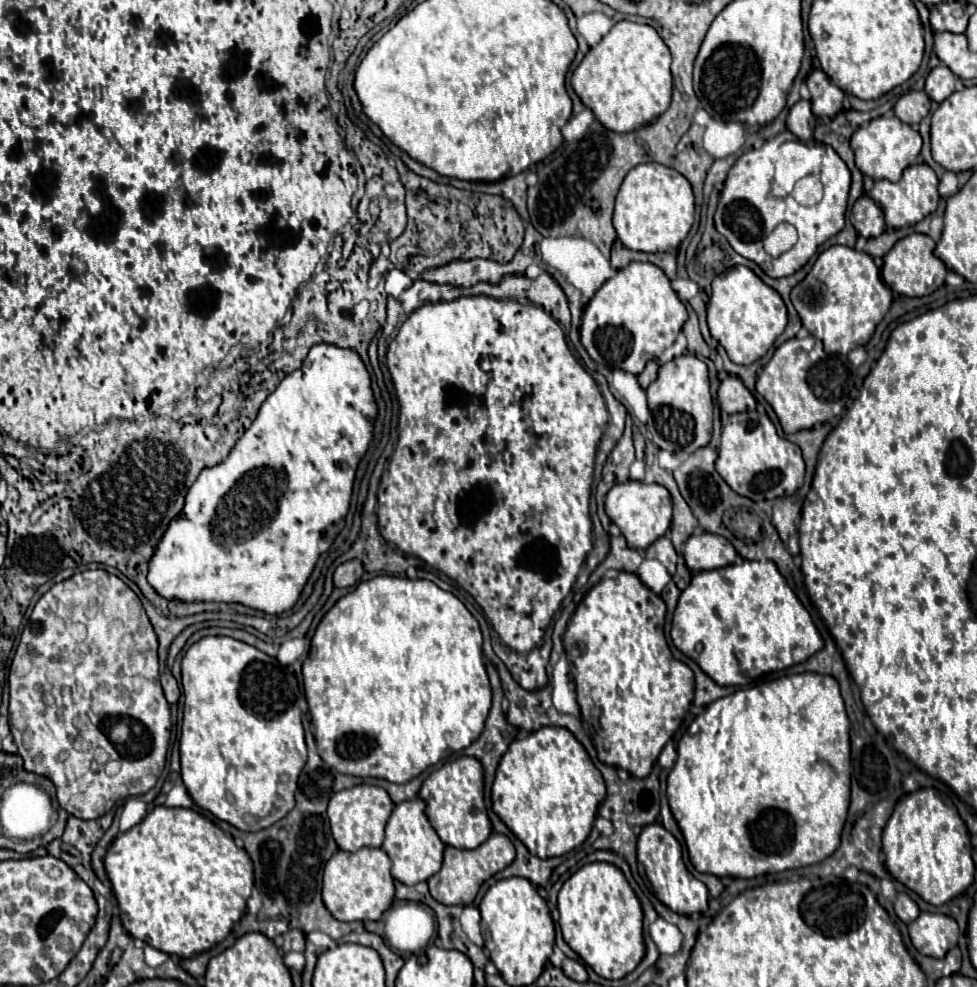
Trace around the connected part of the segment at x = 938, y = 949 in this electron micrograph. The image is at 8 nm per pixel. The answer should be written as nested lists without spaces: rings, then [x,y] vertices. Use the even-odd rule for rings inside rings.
[[[922,912],[910,926],[910,940],[914,948],[932,958],[944,958],[944,954],[958,942],[958,924],[952,916]]]

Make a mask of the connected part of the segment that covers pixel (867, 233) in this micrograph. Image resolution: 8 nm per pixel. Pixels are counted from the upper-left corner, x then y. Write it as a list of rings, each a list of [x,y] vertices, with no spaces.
[[[862,194],[850,214],[850,222],[864,238],[876,238],[884,232],[884,214],[882,208],[866,194]]]

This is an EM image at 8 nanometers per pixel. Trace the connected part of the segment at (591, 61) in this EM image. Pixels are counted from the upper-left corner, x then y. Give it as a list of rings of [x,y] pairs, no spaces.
[[[622,20],[588,50],[572,72],[570,84],[608,130],[632,132],[650,124],[668,108],[672,96],[670,60],[670,50],[654,26]]]

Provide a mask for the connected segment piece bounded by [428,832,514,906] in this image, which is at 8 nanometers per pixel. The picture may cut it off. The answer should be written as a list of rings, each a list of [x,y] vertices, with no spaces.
[[[492,834],[484,844],[480,844],[474,850],[460,850],[454,846],[446,846],[444,850],[444,862],[442,868],[428,878],[430,894],[442,904],[458,904],[458,906],[468,906],[474,902],[480,886],[484,880],[500,872],[504,866],[508,866],[514,860],[514,846],[508,836],[504,834]]]

